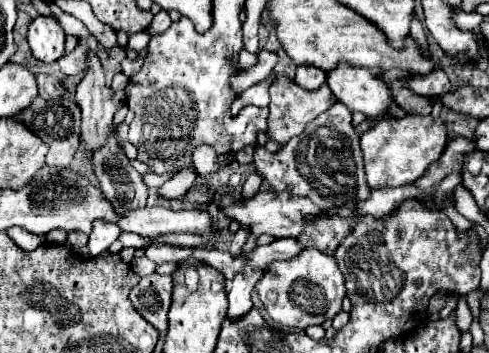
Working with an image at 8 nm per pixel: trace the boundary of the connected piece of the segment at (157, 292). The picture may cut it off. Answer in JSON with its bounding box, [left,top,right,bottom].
[130,273,172,331]

